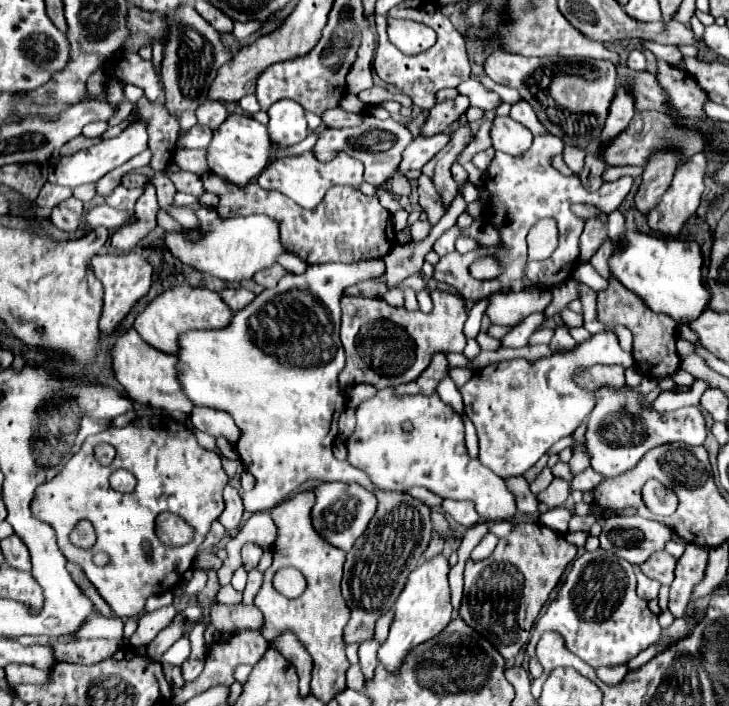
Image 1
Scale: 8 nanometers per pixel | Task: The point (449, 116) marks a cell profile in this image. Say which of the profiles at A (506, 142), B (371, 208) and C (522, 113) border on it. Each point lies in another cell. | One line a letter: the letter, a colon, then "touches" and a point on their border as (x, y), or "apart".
A: apart
B: apart
C: apart

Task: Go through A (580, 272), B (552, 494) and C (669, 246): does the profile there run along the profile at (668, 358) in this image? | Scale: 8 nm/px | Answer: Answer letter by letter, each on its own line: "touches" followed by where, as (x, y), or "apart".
A: touches (604, 288)
B: apart
C: touches (642, 299)

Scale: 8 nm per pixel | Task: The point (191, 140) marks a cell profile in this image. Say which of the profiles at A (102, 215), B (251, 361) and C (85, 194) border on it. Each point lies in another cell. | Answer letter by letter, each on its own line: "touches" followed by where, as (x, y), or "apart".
A: apart
B: apart
C: apart

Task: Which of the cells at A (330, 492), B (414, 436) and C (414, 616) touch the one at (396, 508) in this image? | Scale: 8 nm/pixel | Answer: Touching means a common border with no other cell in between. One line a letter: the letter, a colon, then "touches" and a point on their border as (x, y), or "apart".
A: touches (368, 524)
B: touches (390, 491)
C: touches (406, 581)

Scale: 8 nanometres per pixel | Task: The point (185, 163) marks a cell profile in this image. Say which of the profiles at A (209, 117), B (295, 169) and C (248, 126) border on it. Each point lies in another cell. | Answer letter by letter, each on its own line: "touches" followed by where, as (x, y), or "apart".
A: apart
B: apart
C: touches (206, 159)

